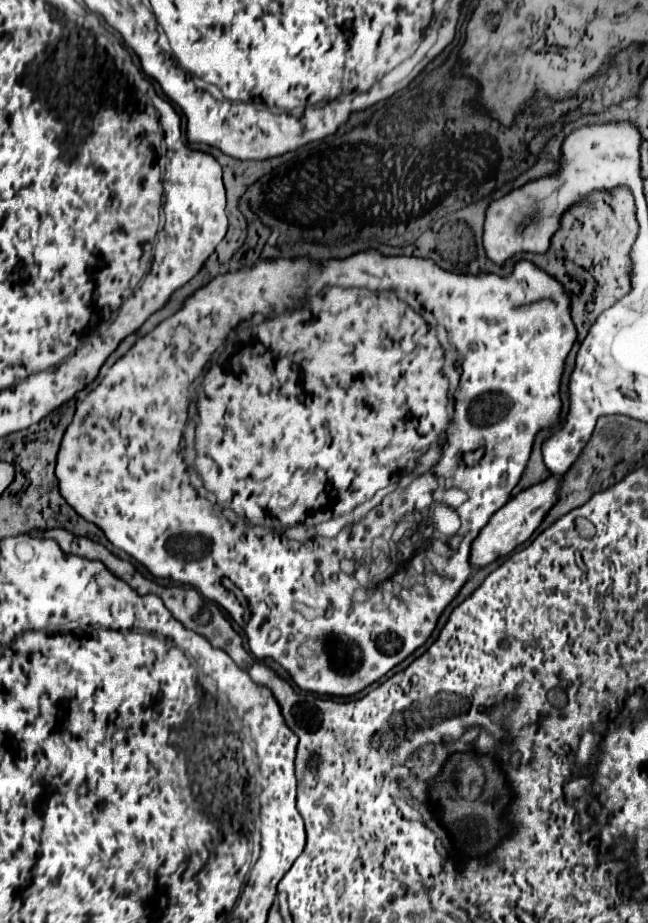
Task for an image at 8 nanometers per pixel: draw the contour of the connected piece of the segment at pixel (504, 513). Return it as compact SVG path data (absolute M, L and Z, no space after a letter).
M556 476L522 490L520 494L516 494L514 498L508 500L508 504L504 504L492 518L490 522L484 526L484 530L480 530L480 534L476 536L476 540L472 542L472 550L470 550L470 566L472 568L484 568L490 562L498 560L500 556L508 556L518 544L526 542L532 532L540 526L542 518L548 514L548 510L556 504L558 500L558 486L560 480Z

